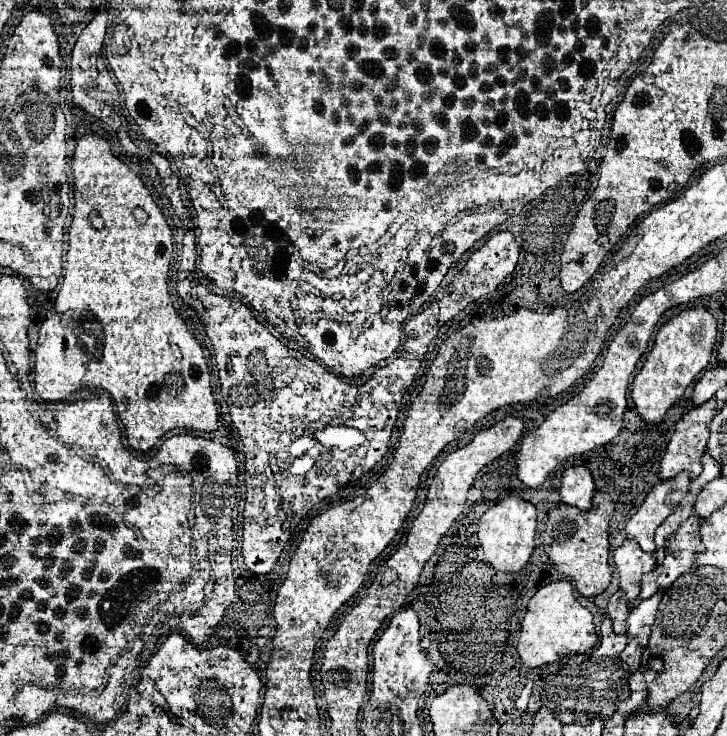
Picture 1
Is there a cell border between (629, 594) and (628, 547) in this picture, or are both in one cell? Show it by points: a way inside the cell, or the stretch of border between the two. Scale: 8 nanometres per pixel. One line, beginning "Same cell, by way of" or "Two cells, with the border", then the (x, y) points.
Same cell, by way of (627, 586), (631, 568)

